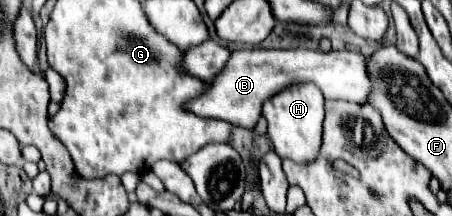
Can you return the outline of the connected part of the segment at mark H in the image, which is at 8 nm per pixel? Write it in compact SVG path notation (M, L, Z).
M298 83L272 95L262 103L262 117L268 123L268 137L278 157L296 163L310 163L316 159L322 143L324 97L314 83Z

